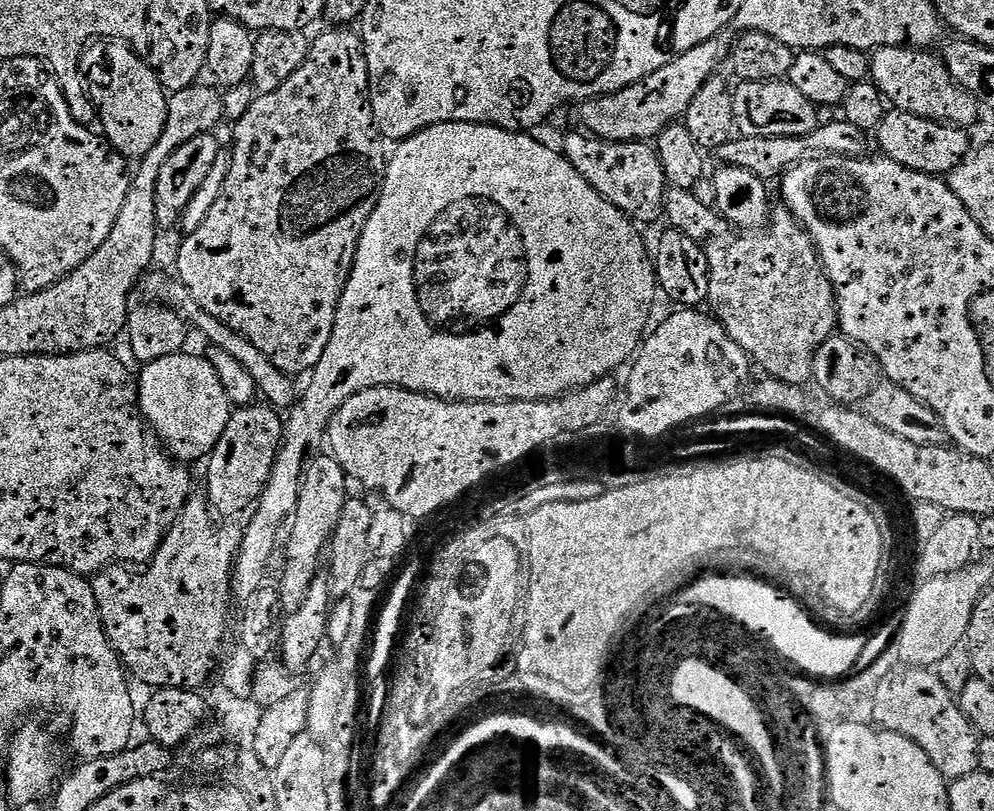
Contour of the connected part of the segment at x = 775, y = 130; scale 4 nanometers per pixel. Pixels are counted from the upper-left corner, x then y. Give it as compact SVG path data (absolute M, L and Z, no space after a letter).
M784 80L744 82L732 94L736 132L742 136L808 136L818 126L817 105Z

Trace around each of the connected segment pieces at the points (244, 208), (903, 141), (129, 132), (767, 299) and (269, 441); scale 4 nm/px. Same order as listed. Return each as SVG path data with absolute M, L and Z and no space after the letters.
M332 26L329 32L321 34L317 40L311 41L311 48L302 66L291 74L286 82L273 93L257 95L253 104L240 120L235 121L232 132L232 148L228 161L226 182L220 187L214 206L206 214L206 222L194 230L194 234L184 236L184 245L176 256L175 275L194 294L198 306L206 310L214 318L226 322L230 330L250 338L278 370L289 374L296 372L311 373L318 366L326 346L330 342L330 334L334 334L334 318L338 310L338 302L344 293L348 276L352 273L352 263L358 250L358 242L362 238L362 230L374 214L374 206L378 206L380 187L384 185L384 171L388 168L386 152L384 156L385 141L379 130L376 129L374 114L370 106L368 93L368 63L364 57L364 42L351 27Z
M899 110L885 111L879 128L874 133L874 139L880 143L879 151L883 155L890 157L894 162L906 166L915 172L925 172L927 176L943 177L945 174L955 170L960 161L968 155L970 145L968 145L968 136L963 127L957 126L952 122L941 122L931 115L916 116L913 112L901 112Z
M97 38L85 48L80 70L108 143L125 158L143 158L158 142L168 109L168 96L151 63L122 40Z
M787 210L773 211L770 223L751 234L736 234L733 240L721 239L707 245L709 264L709 294L707 303L730 338L773 380L807 385L812 380L814 354L826 338L837 331L836 291L826 274L816 244Z
M253 402L233 411L230 422L226 422L226 430L222 430L222 438L218 438L218 446L214 446L206 461L206 499L213 513L224 518L236 518L232 516L238 515L239 512L247 513L255 505L264 493L264 487L268 485L272 462L280 451L283 435L284 420L281 413L263 403Z

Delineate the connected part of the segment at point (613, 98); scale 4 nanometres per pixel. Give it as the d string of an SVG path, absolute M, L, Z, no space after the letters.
M713 38L694 46L694 50L686 50L674 62L662 66L662 70L654 70L646 78L626 86L609 96L595 96L593 100L583 101L580 108L579 127L583 131L601 136L604 140L638 140L651 141L659 136L667 124L679 121L687 112L690 102L694 102L694 94L702 90L702 86L712 76L717 75L720 63L725 63L730 48L727 43L719 44Z

